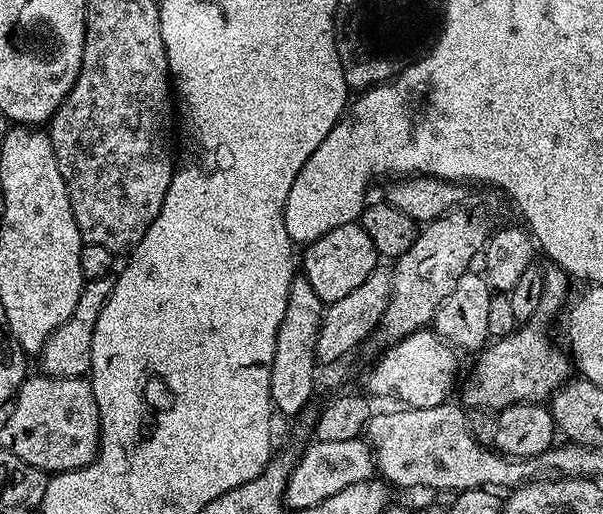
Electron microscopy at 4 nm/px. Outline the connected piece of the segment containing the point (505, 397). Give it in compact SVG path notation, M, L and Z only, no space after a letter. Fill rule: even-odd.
M553 265L547 268L543 274L544 297L540 301L540 309L536 309L530 322L521 324L506 338L495 338L477 356L478 364L471 369L470 376L462 387L460 403L463 408L497 413L517 403L545 404L571 382L572 360L569 354L546 336L550 318L554 314L555 318L567 306L566 290L569 289L571 280L563 268Z

